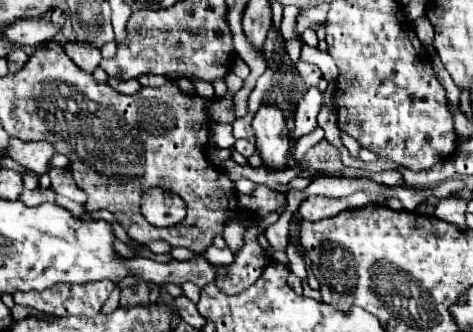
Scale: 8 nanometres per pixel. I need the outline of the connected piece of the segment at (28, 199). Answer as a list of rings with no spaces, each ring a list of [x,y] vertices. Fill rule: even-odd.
[[[33,189],[33,191],[23,191],[19,196],[19,200],[25,205],[39,205],[45,201],[55,201],[55,191],[49,189]]]

